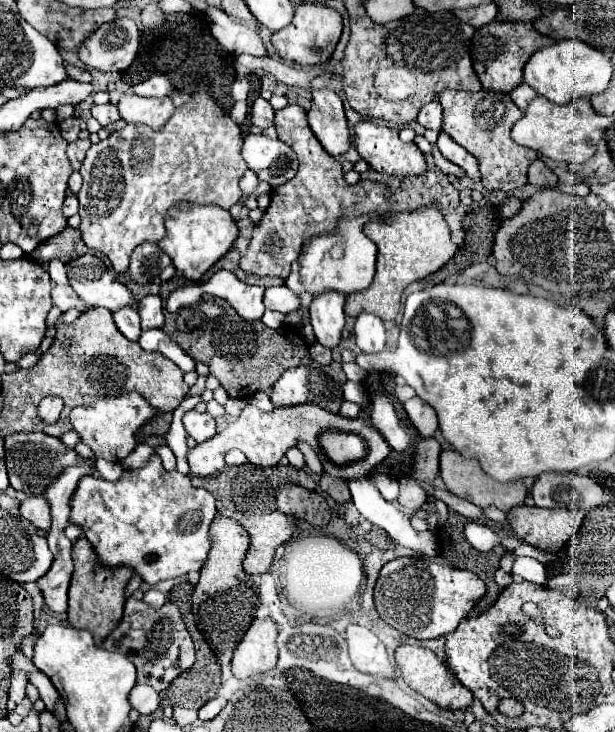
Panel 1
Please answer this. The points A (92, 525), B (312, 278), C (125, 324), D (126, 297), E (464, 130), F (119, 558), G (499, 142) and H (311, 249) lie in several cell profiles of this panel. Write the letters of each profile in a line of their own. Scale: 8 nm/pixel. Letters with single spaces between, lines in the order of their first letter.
A F
B H
C
D
E G

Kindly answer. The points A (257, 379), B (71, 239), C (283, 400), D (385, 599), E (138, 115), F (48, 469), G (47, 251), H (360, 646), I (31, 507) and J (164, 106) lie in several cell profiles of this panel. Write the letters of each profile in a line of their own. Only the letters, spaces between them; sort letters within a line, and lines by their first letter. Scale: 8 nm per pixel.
A
B G
C
D
E J
F
H
I

